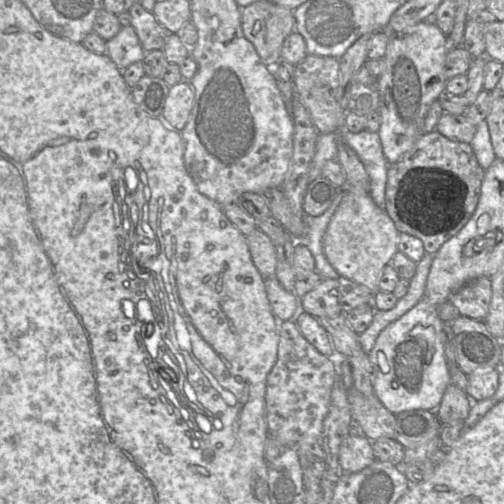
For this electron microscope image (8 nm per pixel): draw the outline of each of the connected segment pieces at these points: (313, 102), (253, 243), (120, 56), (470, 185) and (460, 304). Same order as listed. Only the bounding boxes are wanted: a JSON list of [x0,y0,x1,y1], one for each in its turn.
[[295,54,347,134],[246,227,277,280],[106,25,146,71],[385,130,484,255],[449,276,491,321]]

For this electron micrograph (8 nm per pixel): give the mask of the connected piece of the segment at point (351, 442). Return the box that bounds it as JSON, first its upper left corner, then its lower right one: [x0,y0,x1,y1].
[340,431,375,473]

